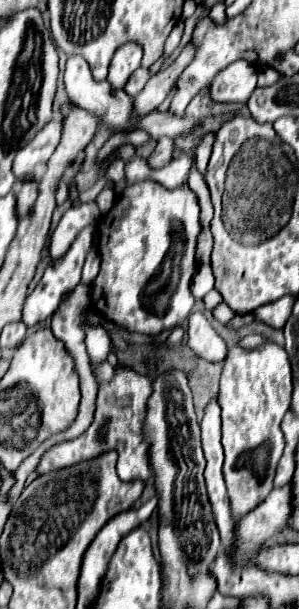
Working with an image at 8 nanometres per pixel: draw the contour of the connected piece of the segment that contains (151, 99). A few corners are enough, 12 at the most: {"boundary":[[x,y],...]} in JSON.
{"boundary":[[188,42],[170,66],[148,80],[134,98],[136,114],[164,102],[196,54]]}

